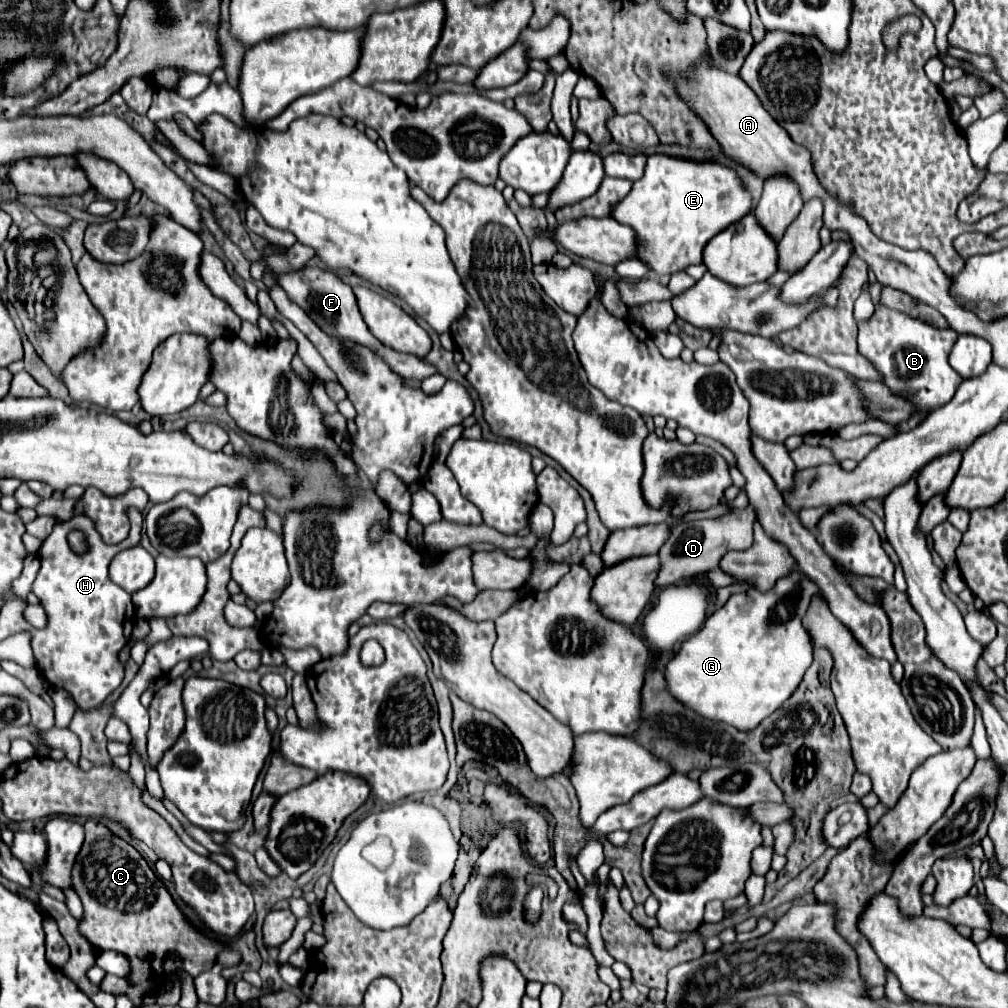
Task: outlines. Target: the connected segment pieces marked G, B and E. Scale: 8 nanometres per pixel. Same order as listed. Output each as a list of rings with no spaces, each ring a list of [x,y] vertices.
[[[799,570],[779,578],[767,592],[755,588],[753,598],[733,594],[667,664],[669,692],[703,718],[753,730],[797,690],[813,662],[813,642],[801,620],[815,594],[819,586]]]
[[[887,306],[877,308],[871,320],[859,322],[859,354],[863,354],[875,370],[879,370],[881,382],[891,390],[891,394],[903,396],[915,406],[911,418],[897,424],[897,432],[913,430],[931,410],[947,404],[955,396],[963,378],[959,378],[959,374],[949,366],[947,358],[957,336],[959,334],[951,328],[933,328]]]
[[[651,154],[645,174],[613,208],[613,218],[631,226],[641,242],[639,258],[657,274],[677,272],[703,262],[705,244],[751,210],[751,194],[735,168],[717,160],[695,162],[669,154]]]

